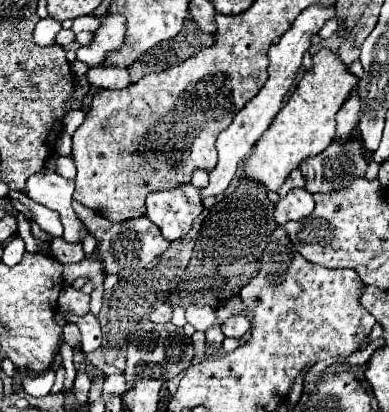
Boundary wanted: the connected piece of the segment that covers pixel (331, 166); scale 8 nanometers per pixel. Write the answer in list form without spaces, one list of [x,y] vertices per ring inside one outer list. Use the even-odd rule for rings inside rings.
[[[352,139],[350,143],[346,143],[346,147],[338,147],[338,143],[332,143],[320,155],[304,159],[300,171],[306,179],[306,191],[324,193],[344,187],[354,177],[364,177],[366,167],[368,163],[362,145],[358,139]]]

